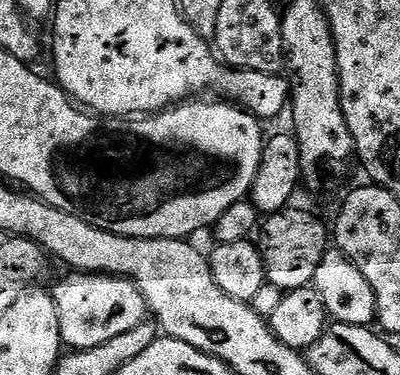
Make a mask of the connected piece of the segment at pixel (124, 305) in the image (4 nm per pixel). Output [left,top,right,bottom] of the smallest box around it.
[52,273,147,350]

